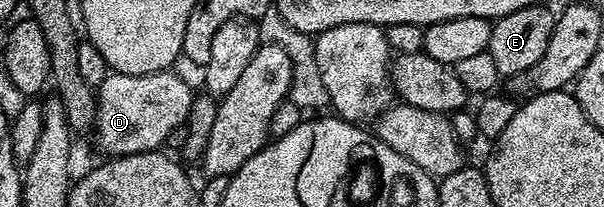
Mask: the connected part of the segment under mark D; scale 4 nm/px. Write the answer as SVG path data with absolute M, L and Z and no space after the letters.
M171 69L148 75L108 73L97 89L93 134L111 157L160 150L169 133L188 122L192 98L193 90Z

